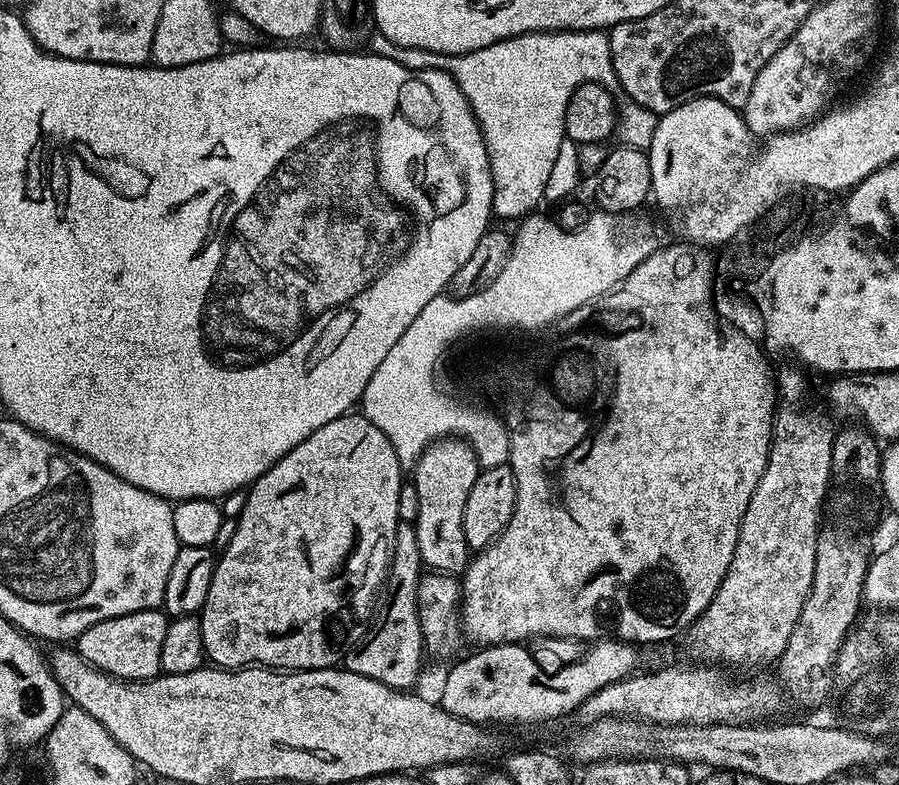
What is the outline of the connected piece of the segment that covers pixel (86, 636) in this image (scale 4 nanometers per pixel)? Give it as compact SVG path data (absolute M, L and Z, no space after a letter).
M160 610L110 618L90 626L90 630L78 637L74 647L86 663L119 680L151 680L153 676L161 675L162 641L169 623L169 617Z

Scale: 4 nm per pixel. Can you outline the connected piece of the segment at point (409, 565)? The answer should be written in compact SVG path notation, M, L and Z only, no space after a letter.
M400 523L390 545L392 565L388 568L388 585L376 612L376 621L360 636L360 641L342 656L343 667L354 674L374 678L391 688L411 689L420 676L426 649L422 626L418 620L418 588L424 559L418 550L415 523Z

